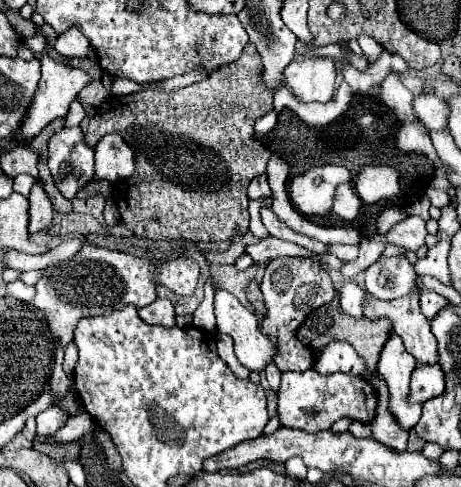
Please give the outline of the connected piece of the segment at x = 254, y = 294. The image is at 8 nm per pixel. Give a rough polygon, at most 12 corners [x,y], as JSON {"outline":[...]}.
{"outline":[[251,281],[247,297],[255,311],[265,315],[259,283]]}

